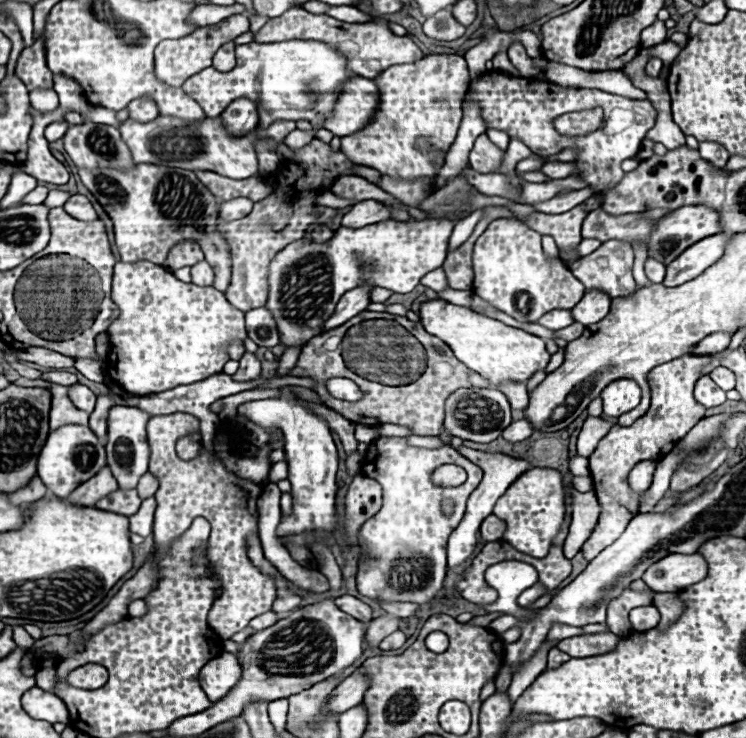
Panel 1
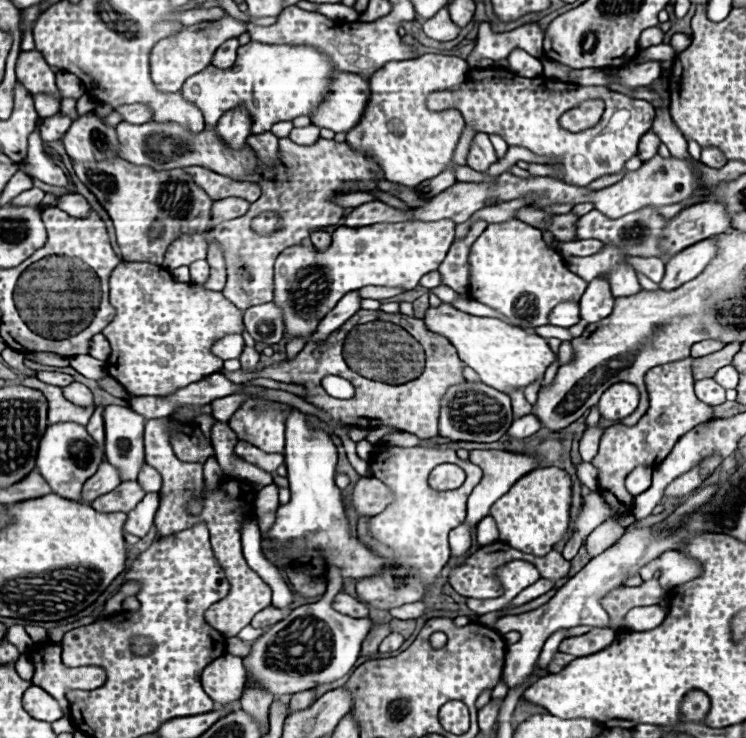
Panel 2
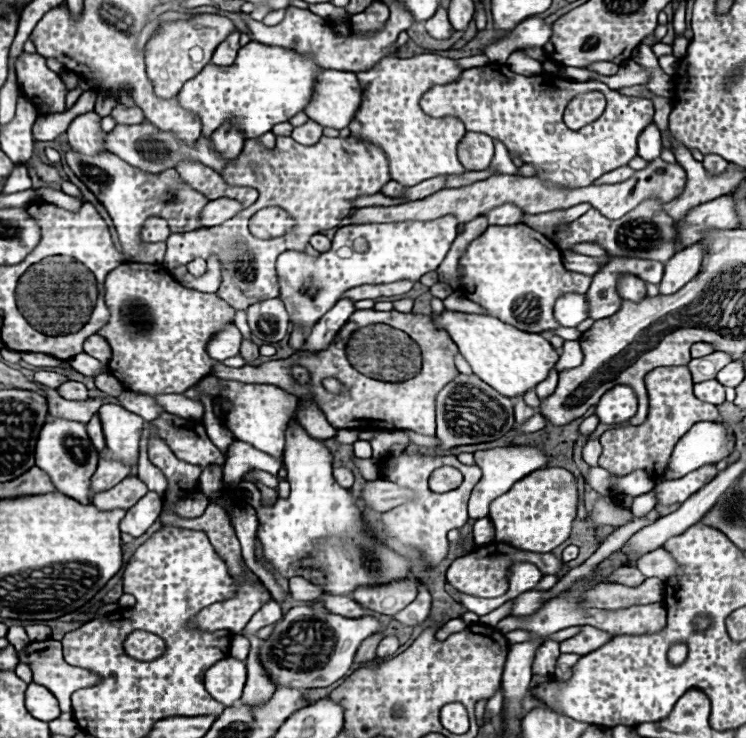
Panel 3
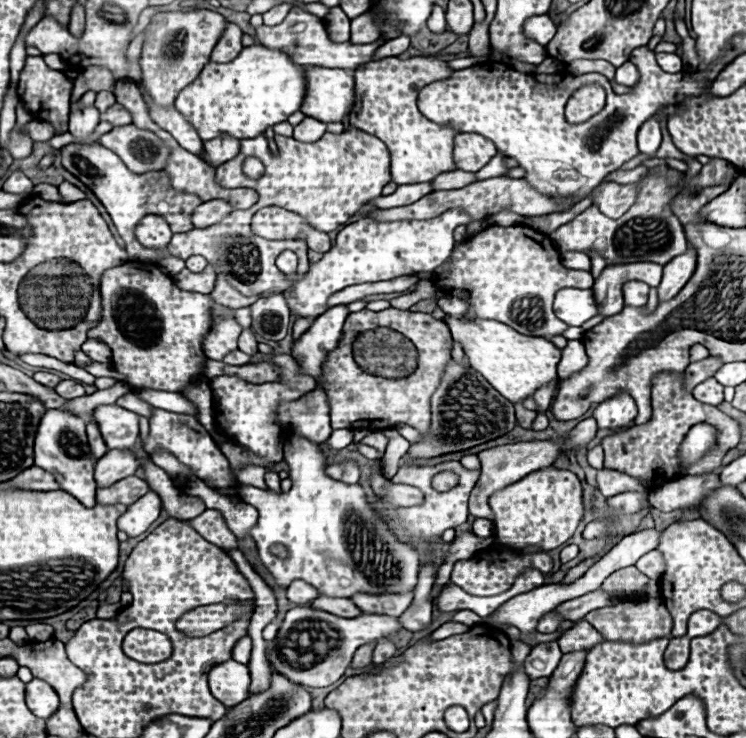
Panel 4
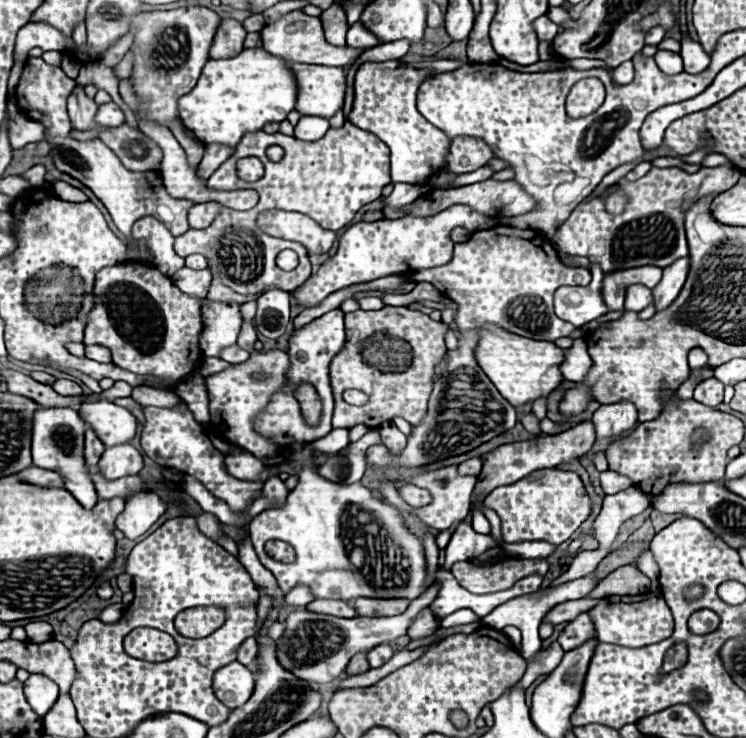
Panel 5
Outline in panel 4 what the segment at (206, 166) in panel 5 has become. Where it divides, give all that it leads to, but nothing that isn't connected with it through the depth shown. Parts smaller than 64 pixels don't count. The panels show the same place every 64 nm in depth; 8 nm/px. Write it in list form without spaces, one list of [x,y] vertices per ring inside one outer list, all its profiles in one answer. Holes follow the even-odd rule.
[[[218,136],[210,142],[204,142],[204,148],[208,152],[208,158],[210,158],[210,166],[216,168],[228,160],[232,160],[238,150],[240,150],[240,140],[234,140],[230,136]]]

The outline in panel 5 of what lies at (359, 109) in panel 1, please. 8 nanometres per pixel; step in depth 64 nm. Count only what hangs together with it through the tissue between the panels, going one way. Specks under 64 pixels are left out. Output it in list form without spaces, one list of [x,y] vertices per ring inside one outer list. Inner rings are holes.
[[[288,62],[298,78],[296,110],[304,116],[332,118],[346,98],[346,74],[342,68]]]

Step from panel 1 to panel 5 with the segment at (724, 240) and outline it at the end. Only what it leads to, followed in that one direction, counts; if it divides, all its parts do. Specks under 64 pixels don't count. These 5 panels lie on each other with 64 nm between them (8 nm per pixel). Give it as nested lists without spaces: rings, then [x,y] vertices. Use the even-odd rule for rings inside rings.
[[[688,256],[682,260],[676,260],[674,264],[670,264],[670,268],[664,268],[662,280],[652,290],[656,310],[664,310],[666,306],[670,306],[676,300],[676,296],[680,294],[684,282],[686,282],[688,270],[690,270],[690,258]]]

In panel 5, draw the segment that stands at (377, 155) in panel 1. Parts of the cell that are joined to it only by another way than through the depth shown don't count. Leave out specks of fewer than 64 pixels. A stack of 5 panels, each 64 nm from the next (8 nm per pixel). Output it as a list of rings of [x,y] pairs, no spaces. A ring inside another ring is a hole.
[[[400,60],[364,62],[356,72],[354,104],[348,120],[366,132],[372,132],[390,148],[394,184],[426,182],[446,166],[446,156],[450,154],[450,138],[446,132],[424,120],[416,110],[418,86],[424,80],[434,78],[434,74],[434,70],[418,70]]]

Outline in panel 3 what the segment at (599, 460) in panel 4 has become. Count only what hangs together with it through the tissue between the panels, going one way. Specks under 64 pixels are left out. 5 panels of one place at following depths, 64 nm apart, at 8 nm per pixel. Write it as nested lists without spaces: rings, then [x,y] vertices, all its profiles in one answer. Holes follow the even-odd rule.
[[[588,438],[586,444],[584,444],[584,450],[582,450],[582,456],[584,460],[590,464],[590,466],[598,466],[598,456],[600,456],[602,448],[600,448],[600,442],[596,438]]]

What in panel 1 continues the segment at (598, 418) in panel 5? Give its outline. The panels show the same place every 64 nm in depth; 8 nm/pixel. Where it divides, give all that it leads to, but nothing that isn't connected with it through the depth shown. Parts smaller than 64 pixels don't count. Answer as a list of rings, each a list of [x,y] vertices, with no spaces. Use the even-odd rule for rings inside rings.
[[[614,380],[602,390],[604,414],[618,418],[624,412],[630,412],[640,404],[642,390],[634,380]]]

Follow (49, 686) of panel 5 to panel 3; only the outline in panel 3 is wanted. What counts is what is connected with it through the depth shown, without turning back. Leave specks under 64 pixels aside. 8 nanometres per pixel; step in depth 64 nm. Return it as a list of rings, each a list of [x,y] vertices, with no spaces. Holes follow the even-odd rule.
[[[34,682],[26,690],[26,710],[42,722],[50,722],[60,716],[58,700],[50,694],[48,688],[38,686]]]

